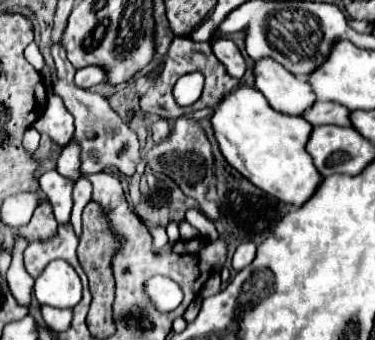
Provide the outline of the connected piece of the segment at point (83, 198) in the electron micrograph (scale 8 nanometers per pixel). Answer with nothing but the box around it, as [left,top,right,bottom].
[50,17,140,237]

